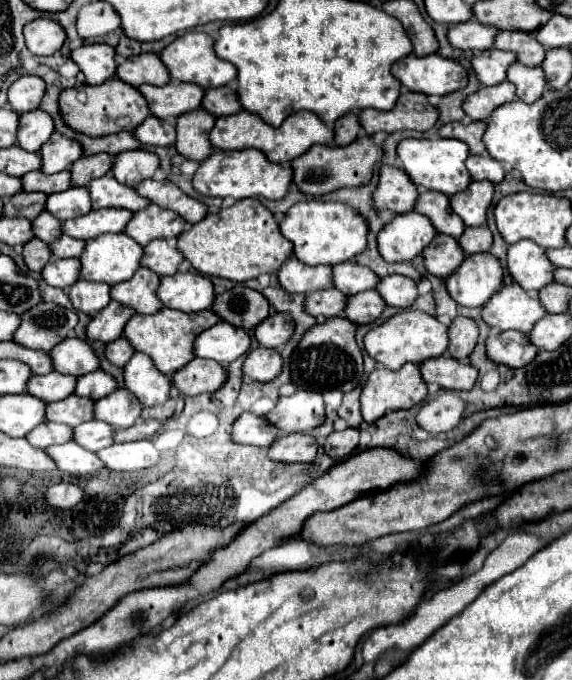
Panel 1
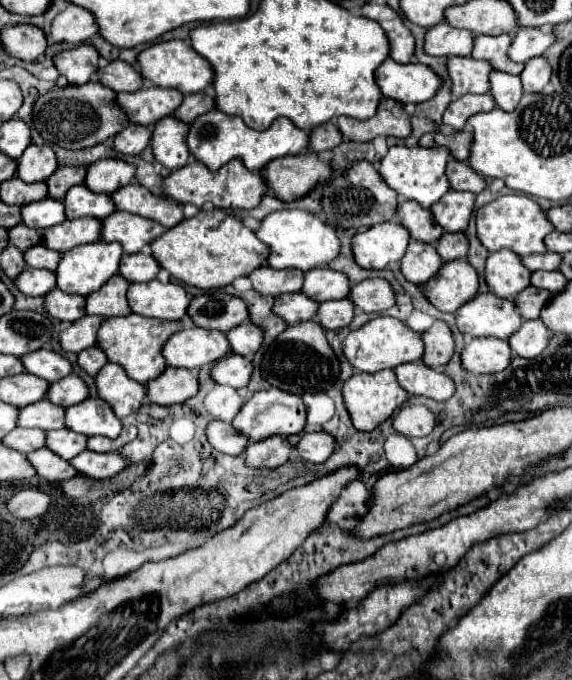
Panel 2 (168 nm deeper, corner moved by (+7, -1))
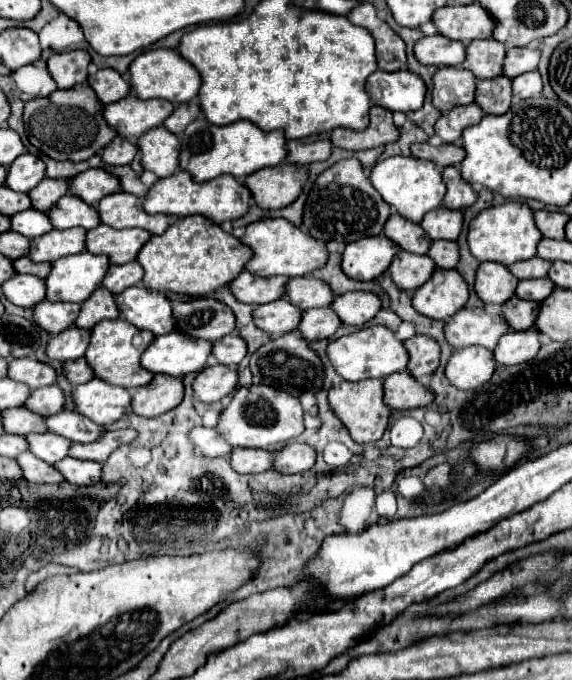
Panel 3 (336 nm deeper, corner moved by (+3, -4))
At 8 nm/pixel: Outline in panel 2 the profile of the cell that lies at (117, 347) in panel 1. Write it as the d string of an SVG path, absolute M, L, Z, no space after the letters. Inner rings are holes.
M90 347L78 353L78 365L92 377L104 367L104 363L106 363L106 355L98 347Z

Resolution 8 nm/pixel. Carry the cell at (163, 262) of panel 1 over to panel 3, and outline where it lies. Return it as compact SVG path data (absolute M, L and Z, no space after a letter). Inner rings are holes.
M134 260L130 264L114 264L104 278L104 286L110 288L110 292L118 294L124 288L130 288L134 284L140 284L144 278L144 268Z

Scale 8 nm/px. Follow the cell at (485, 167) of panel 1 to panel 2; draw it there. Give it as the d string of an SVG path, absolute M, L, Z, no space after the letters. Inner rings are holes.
M450 159L446 165L446 177L450 181L450 189L454 191L470 191L470 193L480 193L486 187L486 181L474 173L466 163Z

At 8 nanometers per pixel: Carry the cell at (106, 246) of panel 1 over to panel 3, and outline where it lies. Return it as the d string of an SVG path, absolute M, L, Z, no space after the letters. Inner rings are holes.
M90 252L64 256L52 264L52 272L46 278L46 298L60 302L82 304L102 284L110 268L110 258Z

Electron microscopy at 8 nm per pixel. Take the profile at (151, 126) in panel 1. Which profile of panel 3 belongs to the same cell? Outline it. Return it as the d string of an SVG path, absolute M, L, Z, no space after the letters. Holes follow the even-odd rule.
M116 136L108 148L102 150L102 160L106 164L112 164L112 166L124 166L124 164L130 164L134 160L134 156L138 154L138 148L134 142L130 142L128 138L122 138L122 136Z

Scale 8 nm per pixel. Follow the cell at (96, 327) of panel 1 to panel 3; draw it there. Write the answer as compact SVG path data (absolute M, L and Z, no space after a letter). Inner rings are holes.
M68 328L56 336L52 336L52 340L48 342L46 354L50 360L76 360L82 358L86 348L90 344L90 330L82 330L82 328Z

